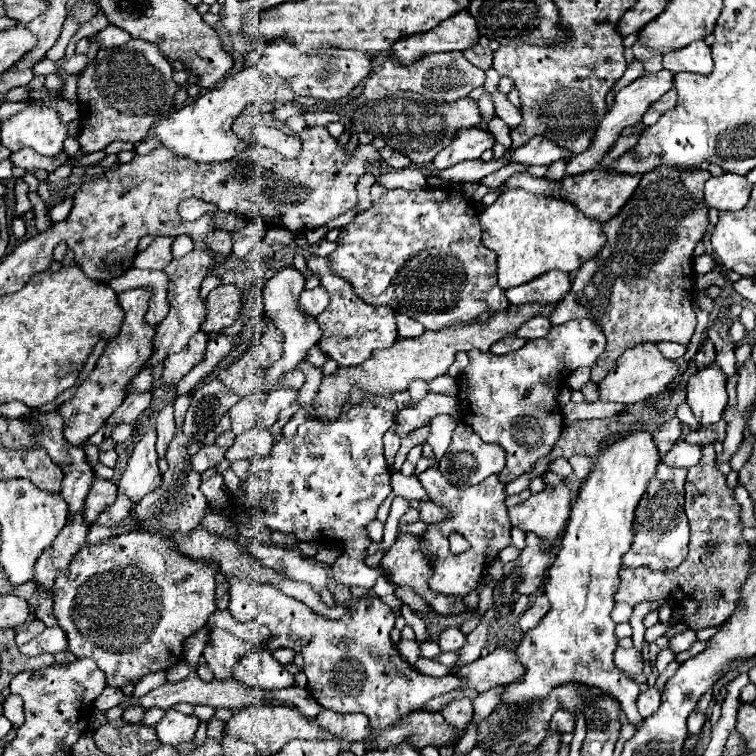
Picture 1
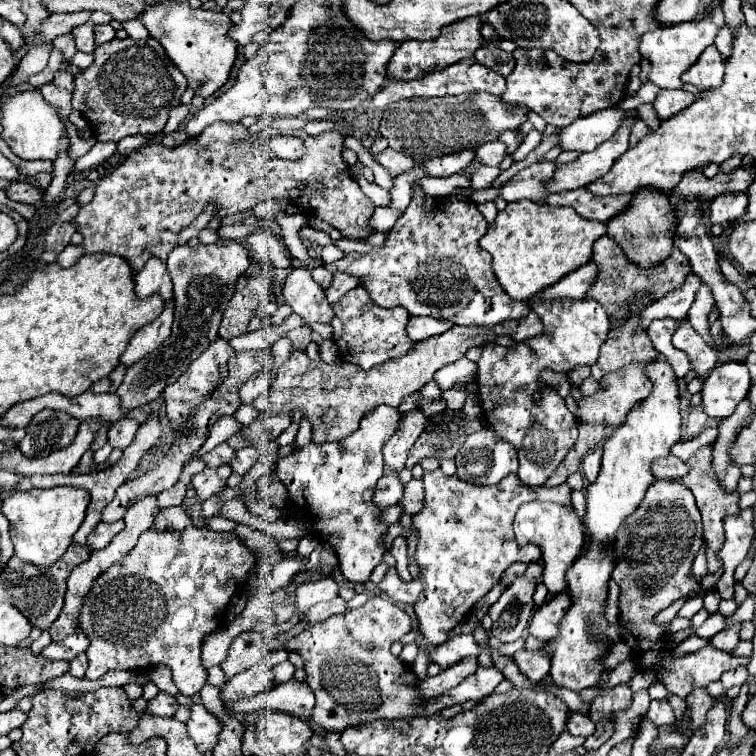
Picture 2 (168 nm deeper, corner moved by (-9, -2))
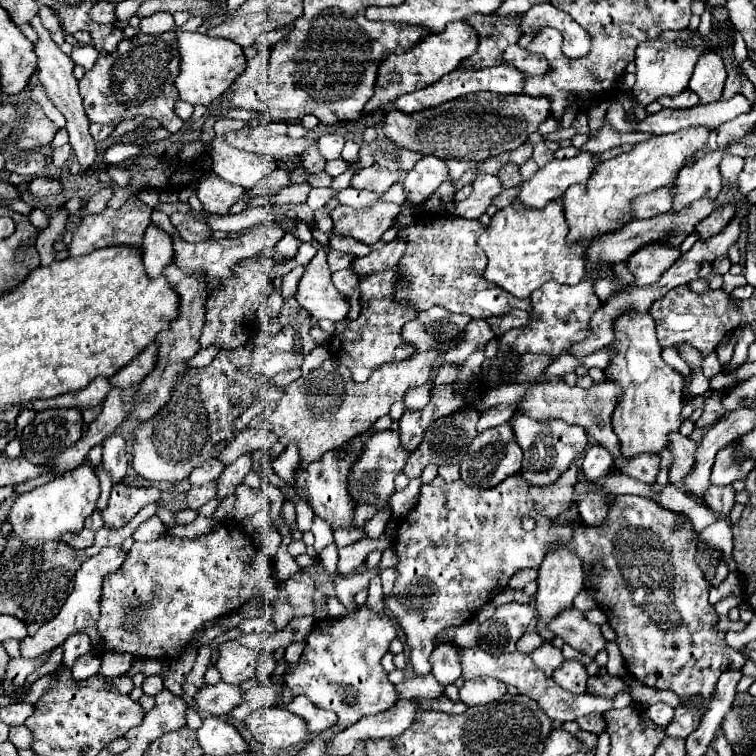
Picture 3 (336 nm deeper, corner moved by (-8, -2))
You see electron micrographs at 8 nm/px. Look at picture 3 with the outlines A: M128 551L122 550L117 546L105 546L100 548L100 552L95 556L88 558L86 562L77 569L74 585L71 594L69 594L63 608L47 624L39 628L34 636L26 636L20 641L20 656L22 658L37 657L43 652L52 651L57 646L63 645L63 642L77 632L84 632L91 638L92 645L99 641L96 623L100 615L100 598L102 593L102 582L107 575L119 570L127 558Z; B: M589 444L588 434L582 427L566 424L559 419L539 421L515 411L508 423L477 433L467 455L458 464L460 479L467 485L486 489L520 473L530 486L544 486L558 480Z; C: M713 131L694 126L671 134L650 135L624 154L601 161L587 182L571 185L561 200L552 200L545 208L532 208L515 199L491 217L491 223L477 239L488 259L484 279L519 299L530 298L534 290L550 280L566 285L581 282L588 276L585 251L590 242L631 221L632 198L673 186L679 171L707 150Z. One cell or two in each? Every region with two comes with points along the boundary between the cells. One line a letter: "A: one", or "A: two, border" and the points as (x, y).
A: one
B: two, border (509, 422), (515, 442), (522, 453), (520, 472)
C: two, border (561, 200), (568, 226), (566, 239), (569, 242), (579, 240), (586, 248)

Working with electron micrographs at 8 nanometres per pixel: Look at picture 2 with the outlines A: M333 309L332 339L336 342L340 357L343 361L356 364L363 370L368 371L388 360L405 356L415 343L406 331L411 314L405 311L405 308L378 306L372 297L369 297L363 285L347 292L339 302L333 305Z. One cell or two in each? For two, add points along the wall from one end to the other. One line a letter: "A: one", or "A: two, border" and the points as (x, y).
A: one

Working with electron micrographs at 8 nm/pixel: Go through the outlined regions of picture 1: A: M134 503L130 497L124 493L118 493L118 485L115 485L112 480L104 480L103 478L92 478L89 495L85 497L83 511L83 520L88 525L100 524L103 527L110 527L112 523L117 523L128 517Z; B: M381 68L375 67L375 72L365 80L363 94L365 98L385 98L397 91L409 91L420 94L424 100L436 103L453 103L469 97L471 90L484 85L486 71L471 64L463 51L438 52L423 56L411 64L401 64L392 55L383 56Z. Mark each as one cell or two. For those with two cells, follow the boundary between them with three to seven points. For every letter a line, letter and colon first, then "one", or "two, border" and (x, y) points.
A: two, border (118, 493), (115, 496), (114, 502), (95, 518), (96, 521)
B: one

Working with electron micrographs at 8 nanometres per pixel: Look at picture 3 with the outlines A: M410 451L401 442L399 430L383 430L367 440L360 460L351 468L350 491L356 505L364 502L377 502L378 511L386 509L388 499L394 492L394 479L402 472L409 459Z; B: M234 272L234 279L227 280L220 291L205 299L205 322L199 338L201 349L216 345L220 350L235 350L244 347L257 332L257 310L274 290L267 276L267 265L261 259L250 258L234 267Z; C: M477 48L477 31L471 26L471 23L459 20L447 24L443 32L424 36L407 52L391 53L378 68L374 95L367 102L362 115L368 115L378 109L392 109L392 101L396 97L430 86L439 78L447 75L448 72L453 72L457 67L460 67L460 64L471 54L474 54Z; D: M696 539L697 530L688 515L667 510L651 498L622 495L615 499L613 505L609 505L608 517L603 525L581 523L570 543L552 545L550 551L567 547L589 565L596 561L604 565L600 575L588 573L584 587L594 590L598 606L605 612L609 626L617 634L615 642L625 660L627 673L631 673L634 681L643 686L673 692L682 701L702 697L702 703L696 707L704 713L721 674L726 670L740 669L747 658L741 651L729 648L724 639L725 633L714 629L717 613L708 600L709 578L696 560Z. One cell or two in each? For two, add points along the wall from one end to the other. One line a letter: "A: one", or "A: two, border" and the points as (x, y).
A: one
B: one
C: one
D: one

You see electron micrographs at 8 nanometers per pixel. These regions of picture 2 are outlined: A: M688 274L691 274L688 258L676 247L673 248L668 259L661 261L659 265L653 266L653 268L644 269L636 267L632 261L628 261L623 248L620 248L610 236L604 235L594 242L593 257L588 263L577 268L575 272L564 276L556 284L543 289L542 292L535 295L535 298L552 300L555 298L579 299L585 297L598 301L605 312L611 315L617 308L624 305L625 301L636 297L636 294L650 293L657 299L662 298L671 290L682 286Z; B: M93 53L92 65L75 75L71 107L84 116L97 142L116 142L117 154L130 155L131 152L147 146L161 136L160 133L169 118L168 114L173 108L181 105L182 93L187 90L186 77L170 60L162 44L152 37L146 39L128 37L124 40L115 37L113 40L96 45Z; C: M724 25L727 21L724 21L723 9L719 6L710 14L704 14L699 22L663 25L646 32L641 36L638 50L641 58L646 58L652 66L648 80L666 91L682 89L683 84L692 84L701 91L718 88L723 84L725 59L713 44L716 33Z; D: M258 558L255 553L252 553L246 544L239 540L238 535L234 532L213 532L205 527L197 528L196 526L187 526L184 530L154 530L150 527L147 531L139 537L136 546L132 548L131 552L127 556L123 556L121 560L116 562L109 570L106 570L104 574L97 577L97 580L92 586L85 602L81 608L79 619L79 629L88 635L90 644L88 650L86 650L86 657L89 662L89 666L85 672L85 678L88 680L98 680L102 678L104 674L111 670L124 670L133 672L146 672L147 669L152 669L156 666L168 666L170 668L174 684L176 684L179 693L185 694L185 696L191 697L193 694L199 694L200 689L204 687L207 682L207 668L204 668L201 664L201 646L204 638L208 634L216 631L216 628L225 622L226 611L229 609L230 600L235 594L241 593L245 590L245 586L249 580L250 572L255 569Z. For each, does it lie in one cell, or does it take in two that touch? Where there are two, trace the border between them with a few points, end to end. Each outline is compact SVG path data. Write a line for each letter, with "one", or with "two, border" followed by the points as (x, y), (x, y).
A: two, border (593, 258), (598, 268), (598, 273), (595, 282), (585, 293), (585, 297)
B: two, border (156, 137), (153, 134), (136, 133), (123, 137), (116, 142)
C: two, border (712, 45), (709, 45), (680, 77), (683, 83)
D: one

